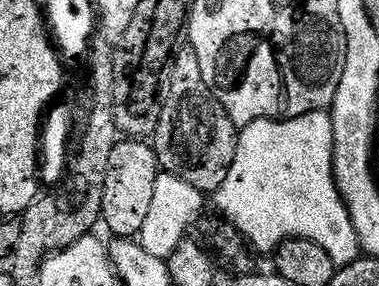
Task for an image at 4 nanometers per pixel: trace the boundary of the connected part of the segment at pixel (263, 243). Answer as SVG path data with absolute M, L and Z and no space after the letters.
M315 111L297 119L254 121L239 132L234 165L224 184L214 192L220 215L237 227L253 252L272 253L288 239L309 239L330 253L337 268L350 266L355 259L361 258L362 252L350 213L336 188L332 172L333 153L334 129L328 111Z

